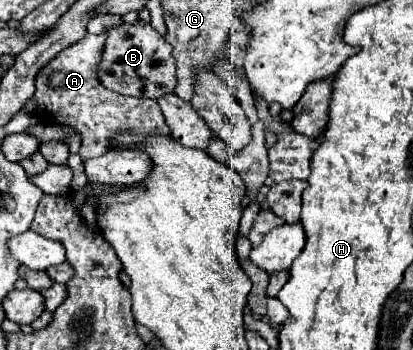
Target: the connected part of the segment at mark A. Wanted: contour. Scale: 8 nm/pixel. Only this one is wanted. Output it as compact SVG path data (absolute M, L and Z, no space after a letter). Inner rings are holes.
M88 34L80 42L72 44L68 50L62 50L42 72L36 76L34 98L40 104L38 120L42 124L66 124L82 132L82 160L90 160L108 152L118 134L134 136L170 136L170 128L164 122L162 110L157 100L132 98L112 92L102 86L98 80L98 64L102 62L106 44L106 34Z

